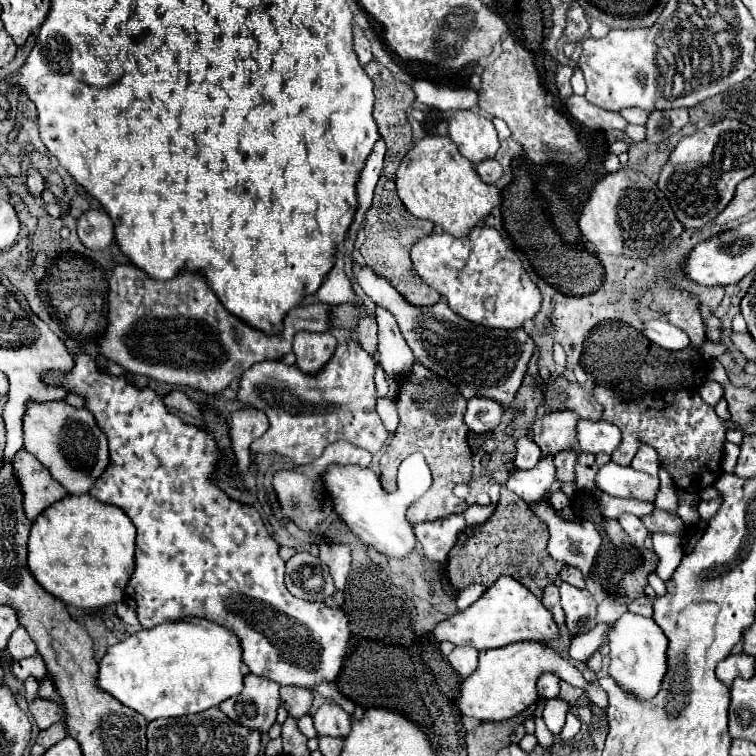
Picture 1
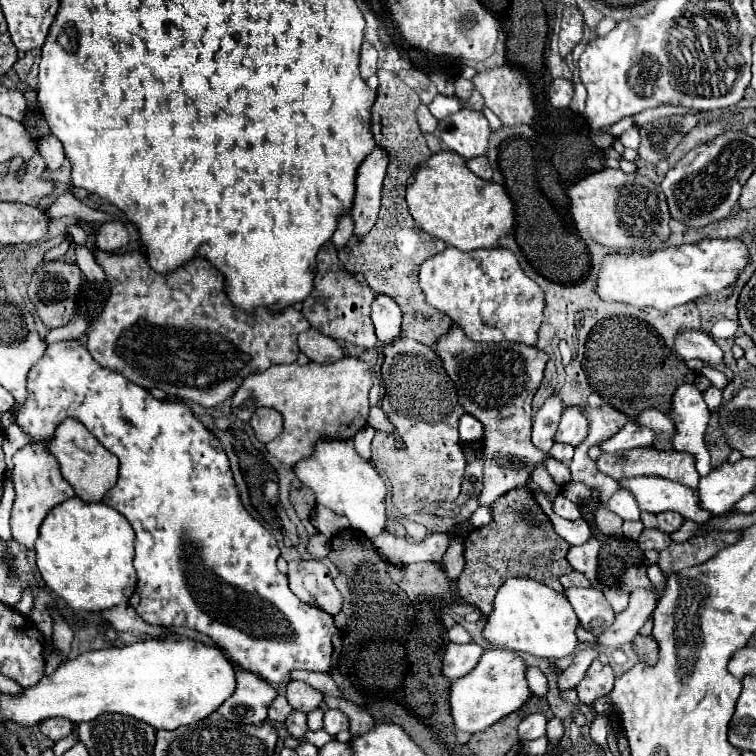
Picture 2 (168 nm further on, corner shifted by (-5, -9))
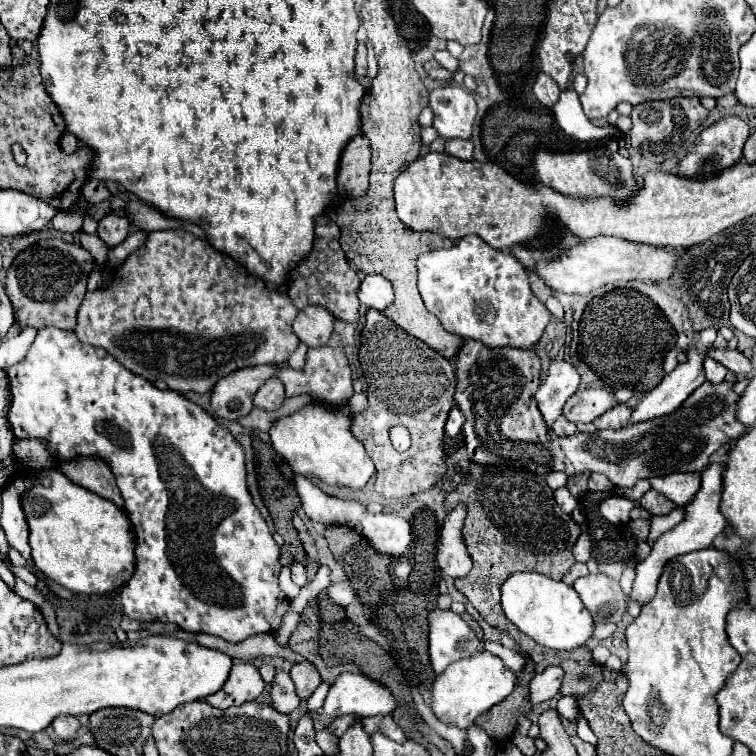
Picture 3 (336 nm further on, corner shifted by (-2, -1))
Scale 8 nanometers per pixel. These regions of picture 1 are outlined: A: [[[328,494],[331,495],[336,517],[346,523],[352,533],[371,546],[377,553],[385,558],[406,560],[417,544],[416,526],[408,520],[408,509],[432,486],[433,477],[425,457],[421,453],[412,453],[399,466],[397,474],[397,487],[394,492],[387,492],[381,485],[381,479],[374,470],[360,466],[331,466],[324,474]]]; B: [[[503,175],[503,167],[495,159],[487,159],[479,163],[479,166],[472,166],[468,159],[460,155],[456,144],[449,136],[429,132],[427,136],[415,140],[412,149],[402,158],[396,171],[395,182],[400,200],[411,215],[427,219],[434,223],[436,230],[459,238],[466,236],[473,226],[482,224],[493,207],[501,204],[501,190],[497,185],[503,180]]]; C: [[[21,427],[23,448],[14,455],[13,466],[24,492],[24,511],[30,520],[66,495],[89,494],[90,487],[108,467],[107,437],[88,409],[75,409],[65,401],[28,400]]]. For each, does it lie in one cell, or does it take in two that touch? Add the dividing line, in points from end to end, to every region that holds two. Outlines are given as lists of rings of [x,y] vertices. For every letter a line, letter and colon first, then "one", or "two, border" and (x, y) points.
A: one
B: two, border (475, 166), (477, 174), (485, 182), (496, 185)
C: two, border (22, 448), (27, 450), (69, 494)

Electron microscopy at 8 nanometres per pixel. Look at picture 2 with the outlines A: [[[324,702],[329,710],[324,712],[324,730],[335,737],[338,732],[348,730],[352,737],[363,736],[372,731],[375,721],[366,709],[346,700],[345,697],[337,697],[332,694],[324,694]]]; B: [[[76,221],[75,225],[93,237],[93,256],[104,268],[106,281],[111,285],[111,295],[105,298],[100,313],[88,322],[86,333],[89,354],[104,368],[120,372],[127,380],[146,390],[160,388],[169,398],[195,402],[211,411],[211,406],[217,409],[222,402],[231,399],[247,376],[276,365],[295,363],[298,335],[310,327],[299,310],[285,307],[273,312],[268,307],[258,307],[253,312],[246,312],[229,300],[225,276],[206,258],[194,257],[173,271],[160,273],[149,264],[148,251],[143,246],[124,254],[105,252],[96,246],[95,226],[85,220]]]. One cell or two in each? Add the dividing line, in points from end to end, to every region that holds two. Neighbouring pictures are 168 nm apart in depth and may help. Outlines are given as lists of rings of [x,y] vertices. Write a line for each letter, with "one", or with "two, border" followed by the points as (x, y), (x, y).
A: two, border (329, 709), (339, 709), (346, 716), (348, 729)
B: one

